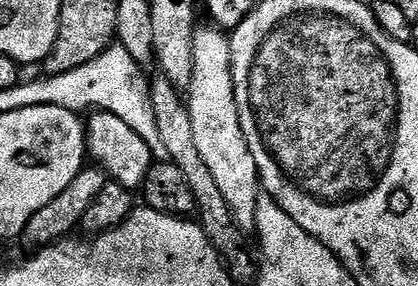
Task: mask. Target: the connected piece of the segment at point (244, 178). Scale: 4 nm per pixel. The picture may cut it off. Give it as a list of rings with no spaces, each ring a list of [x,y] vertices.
[[[198,28],[193,35],[193,81],[187,87],[187,108],[191,115],[193,142],[203,155],[211,179],[223,191],[223,199],[234,214],[252,214],[259,204],[259,178],[255,155],[243,135],[237,114],[237,99],[233,93],[233,58],[229,37],[220,28]]]

